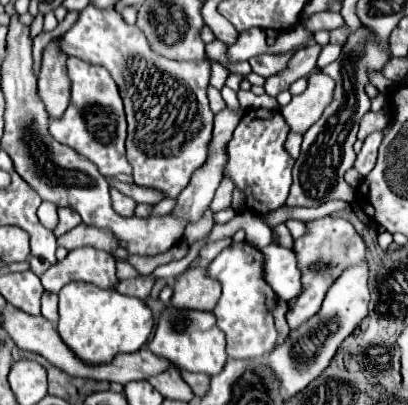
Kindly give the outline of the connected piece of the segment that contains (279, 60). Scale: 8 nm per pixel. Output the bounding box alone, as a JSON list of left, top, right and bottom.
[249,53,293,78]

